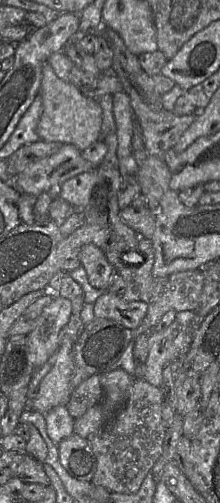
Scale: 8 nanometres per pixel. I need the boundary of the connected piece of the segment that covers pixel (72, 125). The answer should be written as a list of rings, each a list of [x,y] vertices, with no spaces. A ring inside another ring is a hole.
[[[49,62],[42,69],[39,90],[43,111],[37,125],[41,140],[71,144],[83,151],[101,139],[102,109],[92,98],[85,97],[74,85],[60,79]]]

